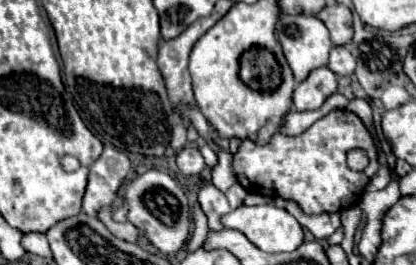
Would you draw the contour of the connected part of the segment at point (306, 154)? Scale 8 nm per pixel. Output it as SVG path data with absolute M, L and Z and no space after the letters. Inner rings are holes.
M331 110L299 136L283 136L277 132L267 144L257 144L249 138L243 140L235 154L233 170L237 182L247 192L293 200L305 214L323 214L355 206L365 190L365 184L379 170L379 162L375 142L359 116L349 110ZM351 148L367 150L369 166L363 172L353 172L345 164L345 154Z

